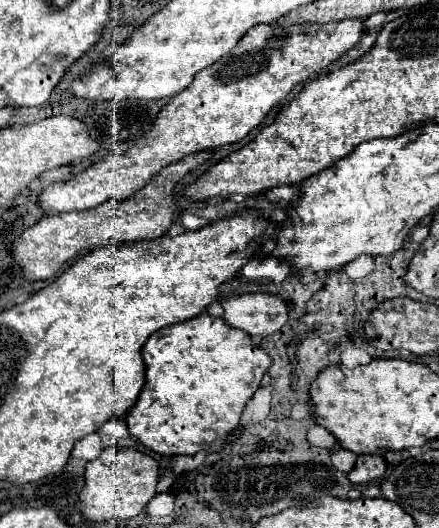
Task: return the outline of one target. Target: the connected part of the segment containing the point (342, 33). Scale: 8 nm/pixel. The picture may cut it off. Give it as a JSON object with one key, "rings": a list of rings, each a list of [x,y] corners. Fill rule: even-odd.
{"rings":[[[362,18],[330,22],[330,24],[256,24],[238,42],[226,58],[208,66],[194,78],[186,92],[176,94],[160,110],[152,130],[140,138],[124,154],[110,154],[108,158],[92,164],[82,174],[48,186],[40,194],[40,206],[48,214],[96,208],[98,204],[114,198],[128,200],[144,184],[150,182],[164,166],[182,160],[188,154],[206,148],[218,148],[242,140],[256,128],[268,112],[278,106],[294,86],[310,82],[322,70],[352,50],[366,26]]]}

